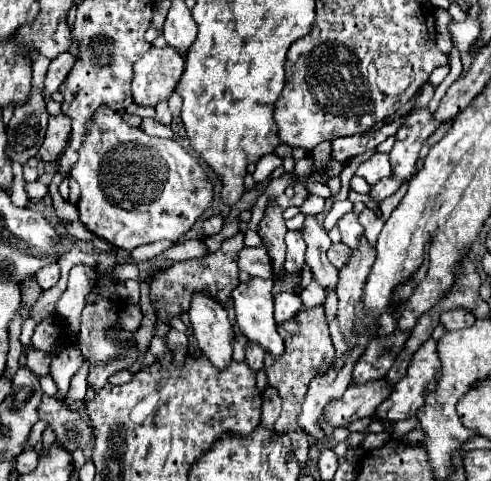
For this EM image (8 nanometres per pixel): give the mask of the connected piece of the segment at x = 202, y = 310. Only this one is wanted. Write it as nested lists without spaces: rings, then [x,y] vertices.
[[[194,294],[188,314],[200,350],[218,370],[224,370],[232,360],[234,338],[226,310],[220,302],[214,302],[214,298],[206,298],[206,294]]]

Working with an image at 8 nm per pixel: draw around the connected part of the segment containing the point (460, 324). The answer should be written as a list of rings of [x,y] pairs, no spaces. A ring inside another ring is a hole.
[[[450,310],[450,312],[444,312],[440,316],[440,324],[446,328],[446,330],[460,330],[460,328],[468,328],[474,324],[474,316],[466,310]]]

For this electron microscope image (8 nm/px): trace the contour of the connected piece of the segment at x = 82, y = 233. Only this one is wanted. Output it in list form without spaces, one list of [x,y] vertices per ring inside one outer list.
[[[70,222],[70,224],[66,226],[66,230],[68,230],[73,237],[87,242],[90,241],[93,236],[91,232],[86,230],[86,226],[84,226],[82,222]]]

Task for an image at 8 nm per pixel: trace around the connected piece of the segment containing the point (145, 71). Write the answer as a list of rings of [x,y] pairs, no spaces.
[[[152,48],[142,54],[142,58],[134,66],[134,80],[132,80],[132,96],[134,102],[140,106],[156,106],[160,100],[168,100],[170,92],[176,88],[184,70],[184,58],[174,52],[174,48]]]

